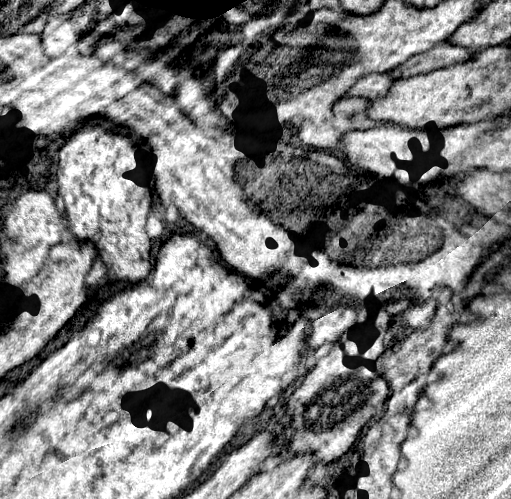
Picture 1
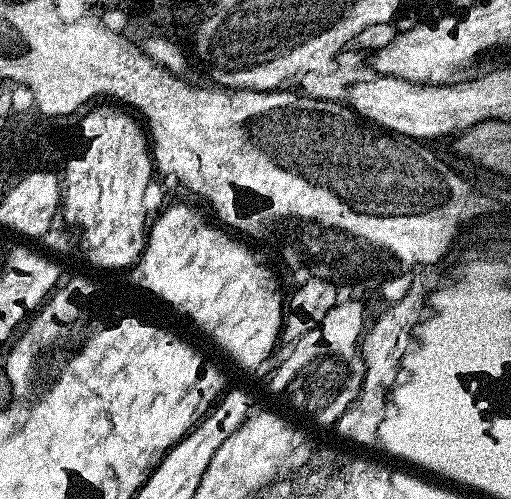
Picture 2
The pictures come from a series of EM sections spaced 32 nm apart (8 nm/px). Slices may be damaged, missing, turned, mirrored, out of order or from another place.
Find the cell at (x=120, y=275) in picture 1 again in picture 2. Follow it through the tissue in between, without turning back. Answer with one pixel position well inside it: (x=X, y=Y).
(x=110, y=163)

